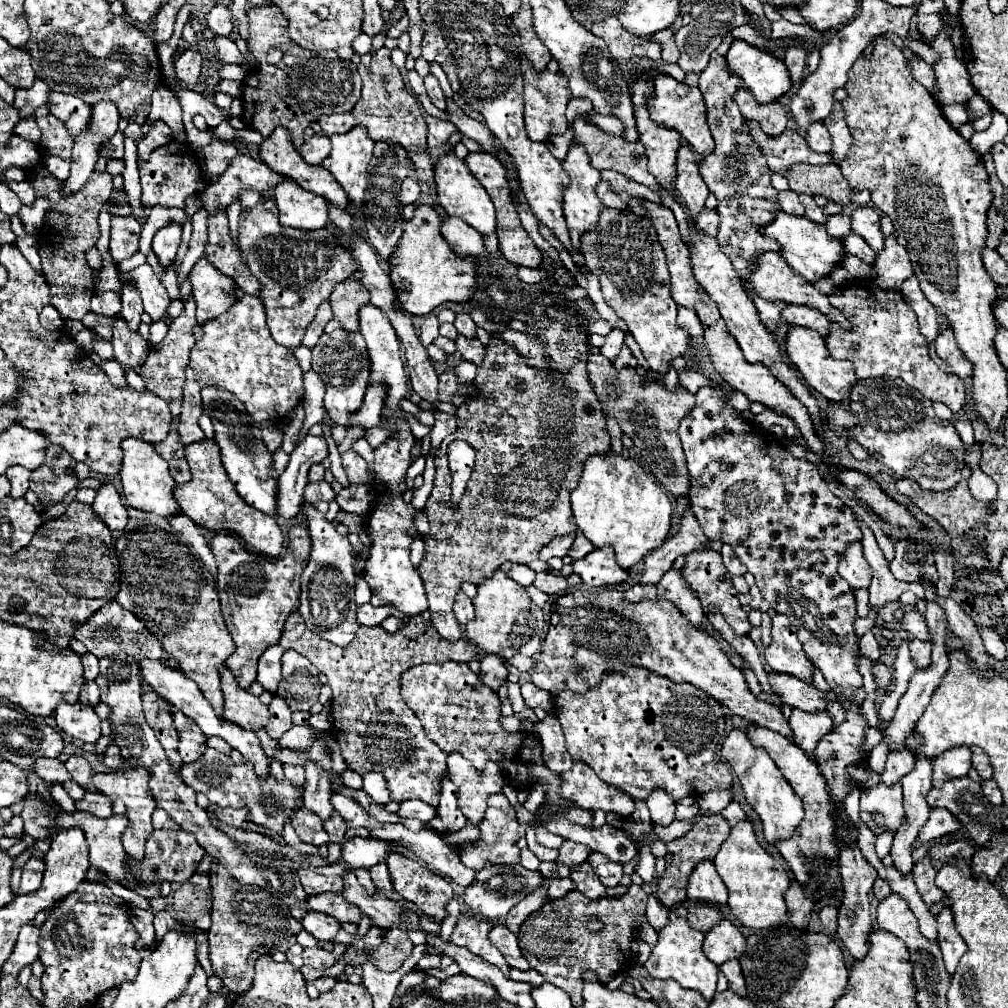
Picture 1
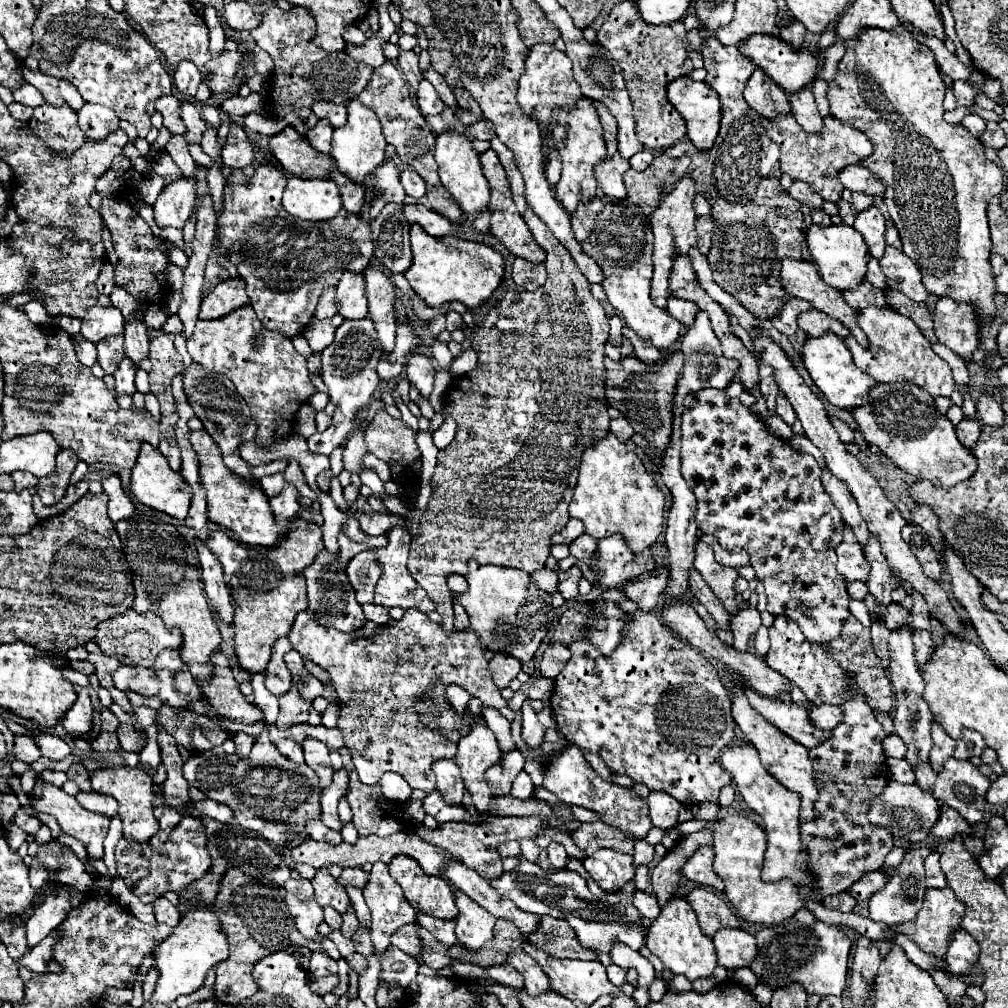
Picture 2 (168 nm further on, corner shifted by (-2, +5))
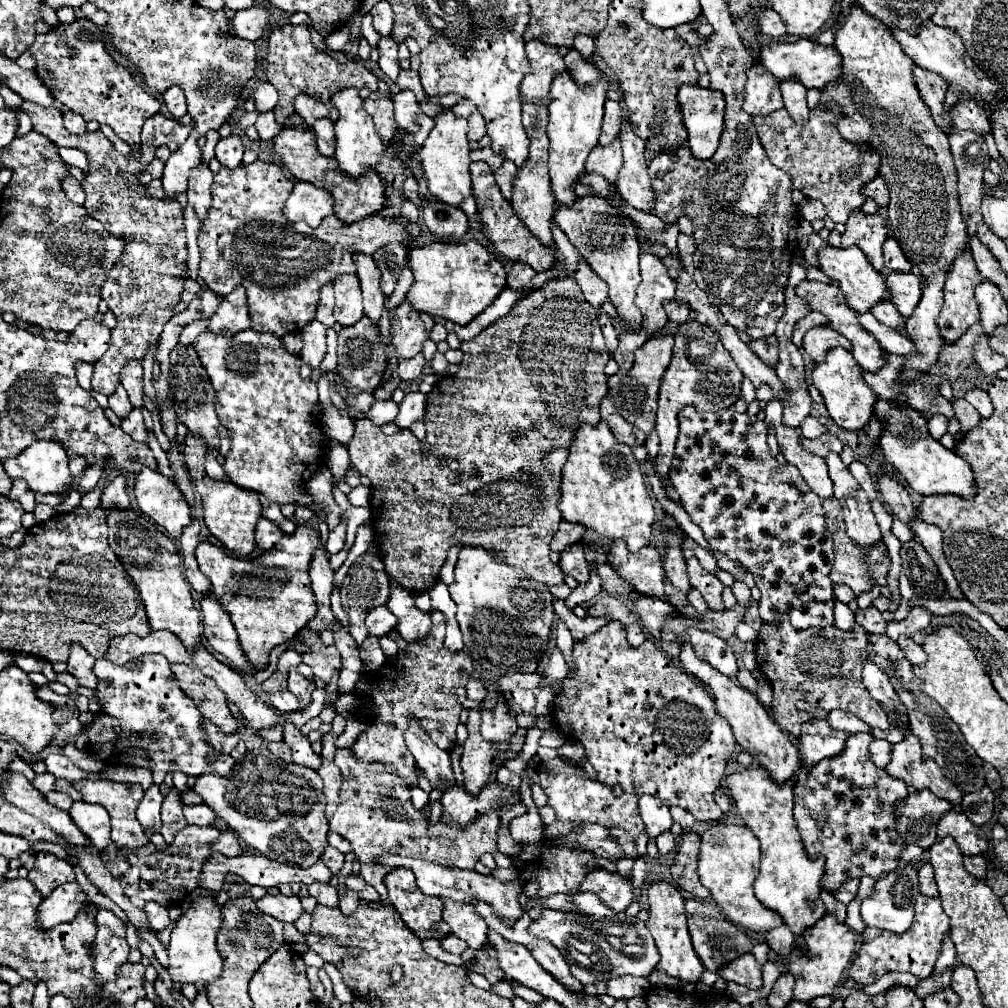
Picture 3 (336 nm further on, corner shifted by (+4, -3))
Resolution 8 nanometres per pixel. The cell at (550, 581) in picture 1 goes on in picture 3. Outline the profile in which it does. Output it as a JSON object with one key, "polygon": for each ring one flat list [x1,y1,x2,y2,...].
{"polygon":[[593,568,591,580,589,580,587,584,577,584,577,588,571,590,569,598,565,600,565,606,567,606,569,610,573,610,577,604,585,604,585,602,593,600,597,594,601,594,601,578,597,576,597,572,595,572,595,568]]}

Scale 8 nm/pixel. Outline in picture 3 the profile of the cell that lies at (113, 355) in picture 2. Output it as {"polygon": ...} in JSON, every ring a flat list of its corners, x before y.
{"polygon":[[23,102,21,110,29,114,33,122,33,130,49,136,57,148,63,146,79,148,91,158,87,182,83,182,83,190,87,194,85,208,89,216,99,220,109,234,125,240,125,250,121,260,107,272,107,278,101,286,101,298,107,302,109,310,117,316,119,324,111,332,109,350,105,352,103,358,99,358,93,364,95,372,91,378,93,388,109,396,115,392,119,384,119,370,131,358,141,360,145,350,159,340,161,328,173,316,171,308,179,302,179,294,183,292,183,282,179,280,187,276,185,274,187,244,185,244,181,206,177,200,157,200,147,196,145,186,137,180,135,174,153,160,157,146,169,142,181,144,185,136,189,136,193,122,179,124,175,118,155,114,143,125,143,140,141,140,143,158,131,160,129,156,119,154,101,130,85,132,81,136,67,132,61,120,61,110,55,110,51,106,43,108,33,102]]}

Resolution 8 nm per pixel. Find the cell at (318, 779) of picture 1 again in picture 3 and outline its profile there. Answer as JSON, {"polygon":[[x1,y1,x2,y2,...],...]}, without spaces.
{"polygon":[[291,722,285,724,285,734,283,740,289,744,291,754,293,754,293,762,299,766,307,766,307,768,321,768,321,756,313,752,311,742,301,734,299,728,295,728]]}

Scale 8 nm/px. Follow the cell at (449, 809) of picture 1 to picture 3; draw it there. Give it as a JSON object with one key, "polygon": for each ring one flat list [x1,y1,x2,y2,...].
{"polygon":[[417,722,409,724,409,730,405,732,405,742,407,742,411,754,415,756,417,766,421,768,425,778,431,782,433,790,445,792,445,790,453,788,455,778,453,778,453,770,451,770,449,752,437,748]]}

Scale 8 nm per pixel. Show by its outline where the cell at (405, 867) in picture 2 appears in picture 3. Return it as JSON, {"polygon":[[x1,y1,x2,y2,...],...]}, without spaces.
{"polygon":[[395,868,385,876,389,890,389,902,401,914,403,922,419,938,441,938,449,934,449,926,443,924,443,904,437,896,425,896,417,884,415,874,405,868]]}

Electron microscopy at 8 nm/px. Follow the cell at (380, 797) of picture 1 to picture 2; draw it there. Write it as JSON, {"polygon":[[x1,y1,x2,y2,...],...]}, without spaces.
{"polygon":[[395,772,383,774,381,780,379,780,379,784,381,784,383,796,387,796,393,802,407,802,411,798,413,788,399,774,395,774]]}

